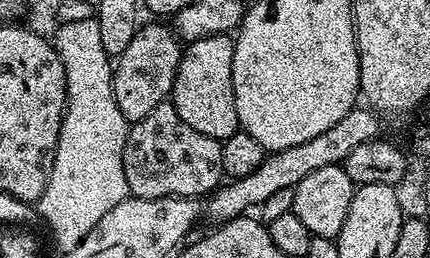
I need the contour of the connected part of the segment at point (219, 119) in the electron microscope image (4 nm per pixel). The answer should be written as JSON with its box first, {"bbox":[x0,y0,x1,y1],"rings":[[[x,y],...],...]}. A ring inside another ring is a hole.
{"bbox":[169,33,240,142],"rings":[[[229,33],[208,35],[208,39],[189,42],[182,50],[180,67],[169,96],[180,119],[184,119],[188,127],[200,131],[200,135],[208,135],[221,142],[228,140],[240,129],[232,87],[233,58],[234,37]]]}

